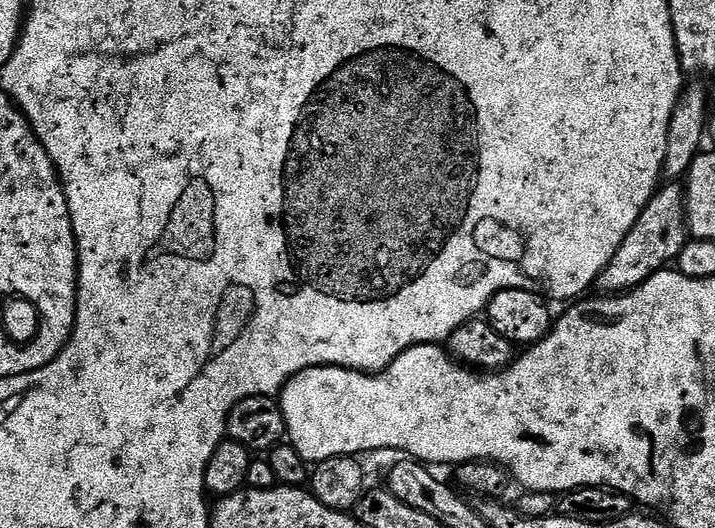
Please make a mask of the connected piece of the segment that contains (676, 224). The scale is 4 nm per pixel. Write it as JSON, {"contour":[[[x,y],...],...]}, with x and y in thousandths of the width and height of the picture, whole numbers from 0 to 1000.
{"contour":[[[945,348],[924,354],[910,384],[901,394],[901,403],[892,413],[873,462],[862,475],[862,489],[852,496],[850,506],[832,536],[835,547],[845,557],[871,557],[899,538],[915,517],[933,509],[962,460],[965,441],[959,422],[959,371]]]}

